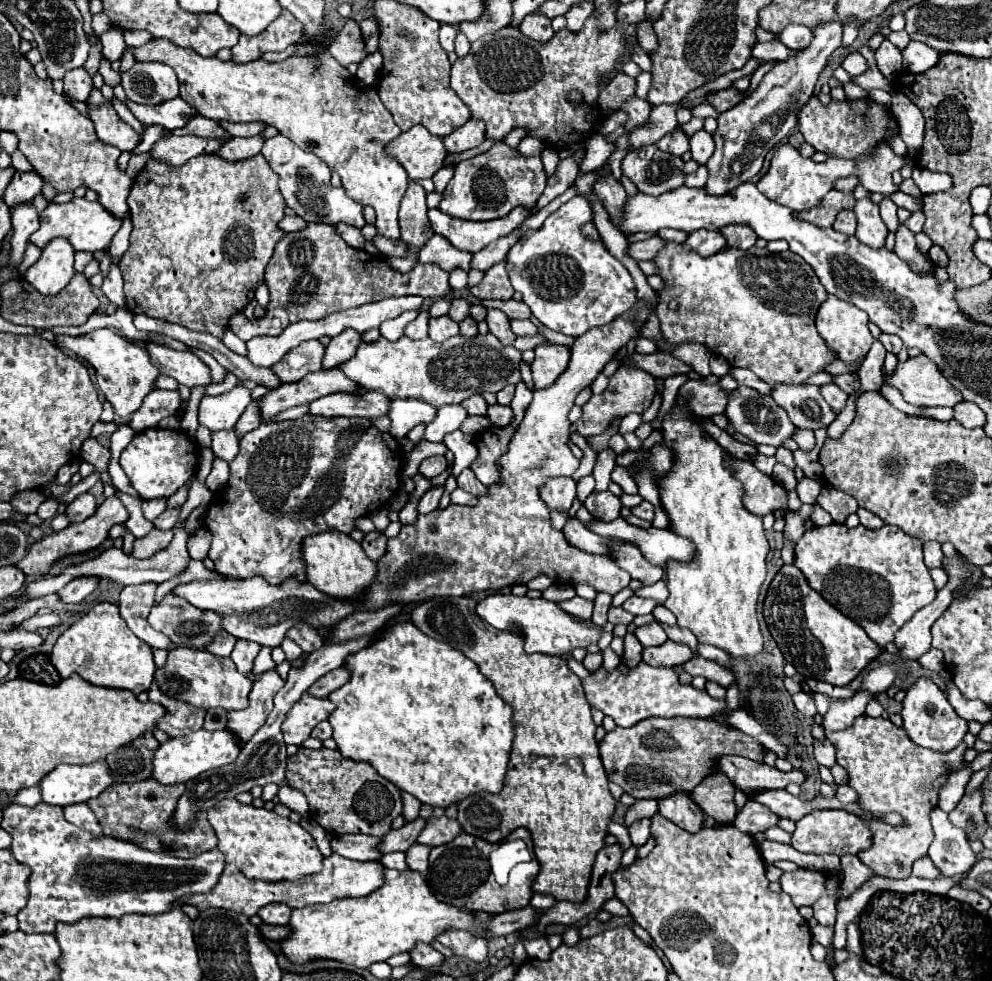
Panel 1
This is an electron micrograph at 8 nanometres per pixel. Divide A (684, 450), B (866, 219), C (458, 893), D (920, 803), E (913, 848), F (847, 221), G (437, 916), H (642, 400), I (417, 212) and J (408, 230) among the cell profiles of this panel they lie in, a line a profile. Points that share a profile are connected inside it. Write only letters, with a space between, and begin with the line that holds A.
A
B
C
D E
F
G
H
I J

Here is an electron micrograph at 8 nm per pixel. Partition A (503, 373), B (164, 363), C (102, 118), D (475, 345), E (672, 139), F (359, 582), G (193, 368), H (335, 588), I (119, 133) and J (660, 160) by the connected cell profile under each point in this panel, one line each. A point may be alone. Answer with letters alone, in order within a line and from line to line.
A D
B G
C I
E
F H
J

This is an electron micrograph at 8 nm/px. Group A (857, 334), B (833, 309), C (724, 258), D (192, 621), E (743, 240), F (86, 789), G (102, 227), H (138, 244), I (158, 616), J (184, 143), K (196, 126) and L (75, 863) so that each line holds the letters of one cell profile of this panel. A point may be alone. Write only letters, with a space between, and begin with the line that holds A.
A B
C
D I
E
F
G
H
J
K
L

